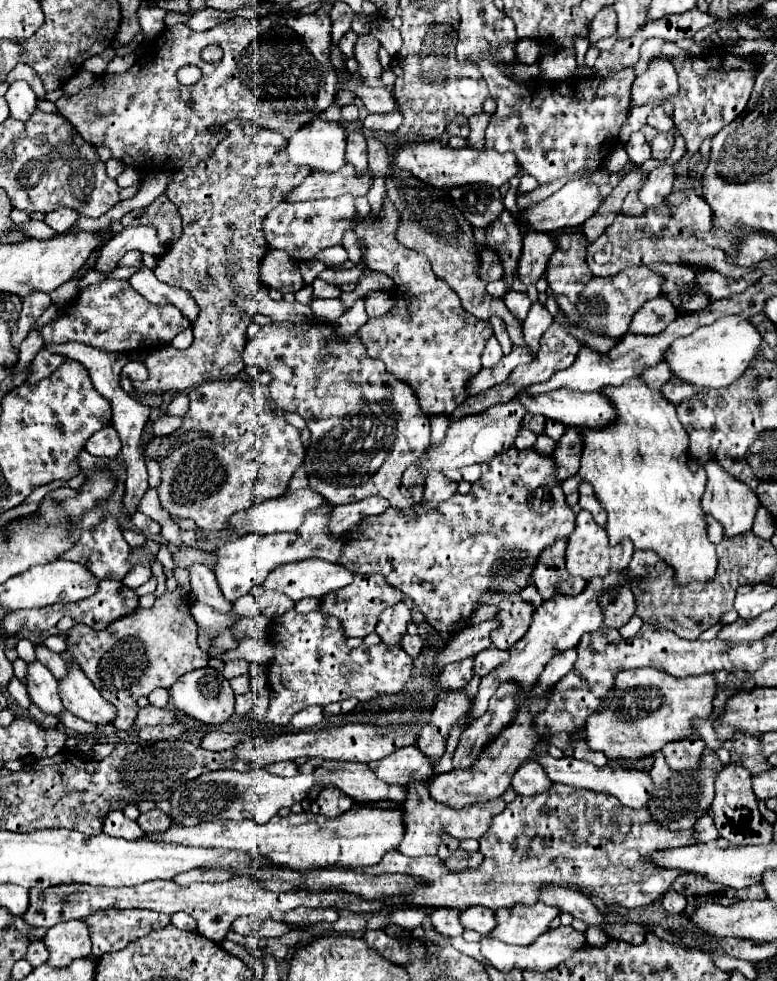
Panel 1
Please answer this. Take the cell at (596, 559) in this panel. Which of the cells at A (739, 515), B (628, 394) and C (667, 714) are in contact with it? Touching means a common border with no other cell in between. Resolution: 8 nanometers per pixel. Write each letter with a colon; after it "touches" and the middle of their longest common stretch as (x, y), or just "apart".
A: apart
B: touches (620, 541)
C: apart

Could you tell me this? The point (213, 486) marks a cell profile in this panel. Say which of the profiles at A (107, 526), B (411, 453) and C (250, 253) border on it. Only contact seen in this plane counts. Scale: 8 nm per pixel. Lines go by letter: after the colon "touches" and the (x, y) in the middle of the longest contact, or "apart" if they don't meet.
A: apart
B: touches (270, 399)
C: touches (212, 380)

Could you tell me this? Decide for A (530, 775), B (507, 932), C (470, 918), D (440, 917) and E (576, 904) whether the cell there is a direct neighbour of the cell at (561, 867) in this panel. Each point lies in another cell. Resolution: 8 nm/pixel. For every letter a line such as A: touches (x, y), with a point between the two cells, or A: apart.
A: touches (535, 794)
B: touches (518, 903)
C: touches (478, 905)
D: touches (449, 906)
E: touches (562, 886)

